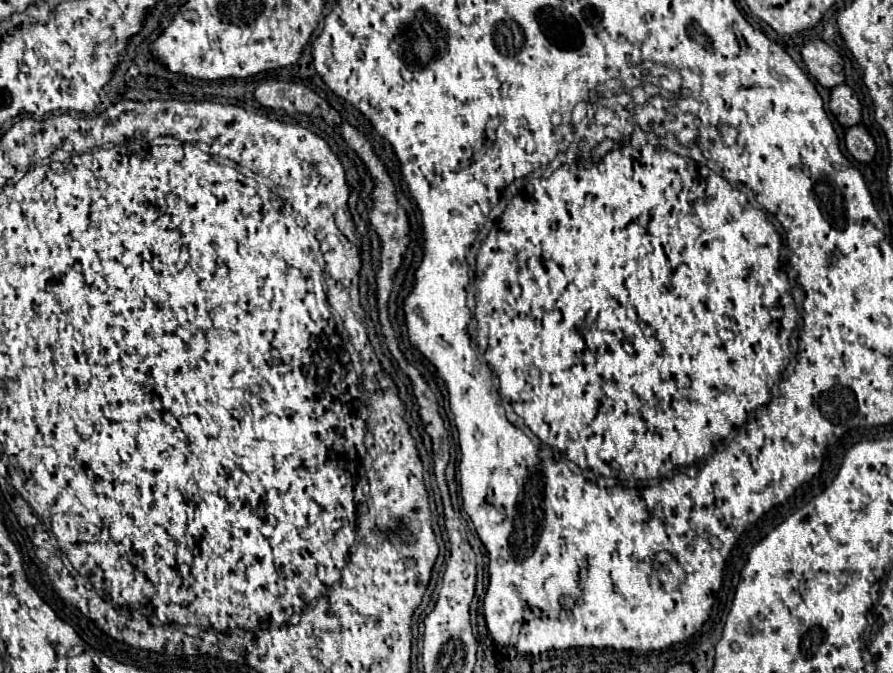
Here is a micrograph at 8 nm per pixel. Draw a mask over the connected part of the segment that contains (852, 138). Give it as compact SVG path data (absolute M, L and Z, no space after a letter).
M853 125L845 133L847 151L861 163L871 163L875 157L875 141L863 125Z

